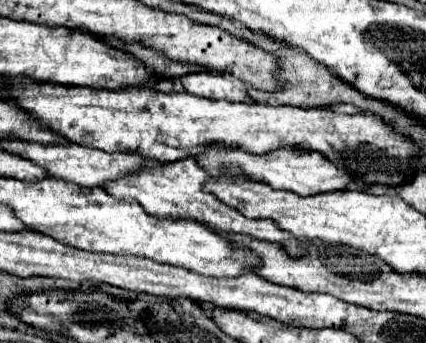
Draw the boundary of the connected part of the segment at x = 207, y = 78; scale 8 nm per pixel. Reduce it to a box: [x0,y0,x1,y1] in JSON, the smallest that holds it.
[180,71,250,101]

